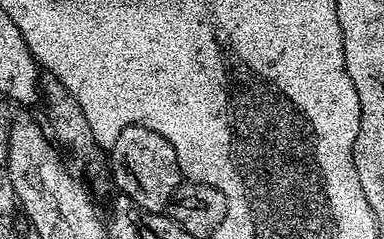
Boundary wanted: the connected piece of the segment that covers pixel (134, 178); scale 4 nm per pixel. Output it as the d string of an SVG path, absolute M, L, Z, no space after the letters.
M128 126L110 148L110 178L133 207L144 212L167 211L170 196L179 188L180 161L166 136L145 126Z

